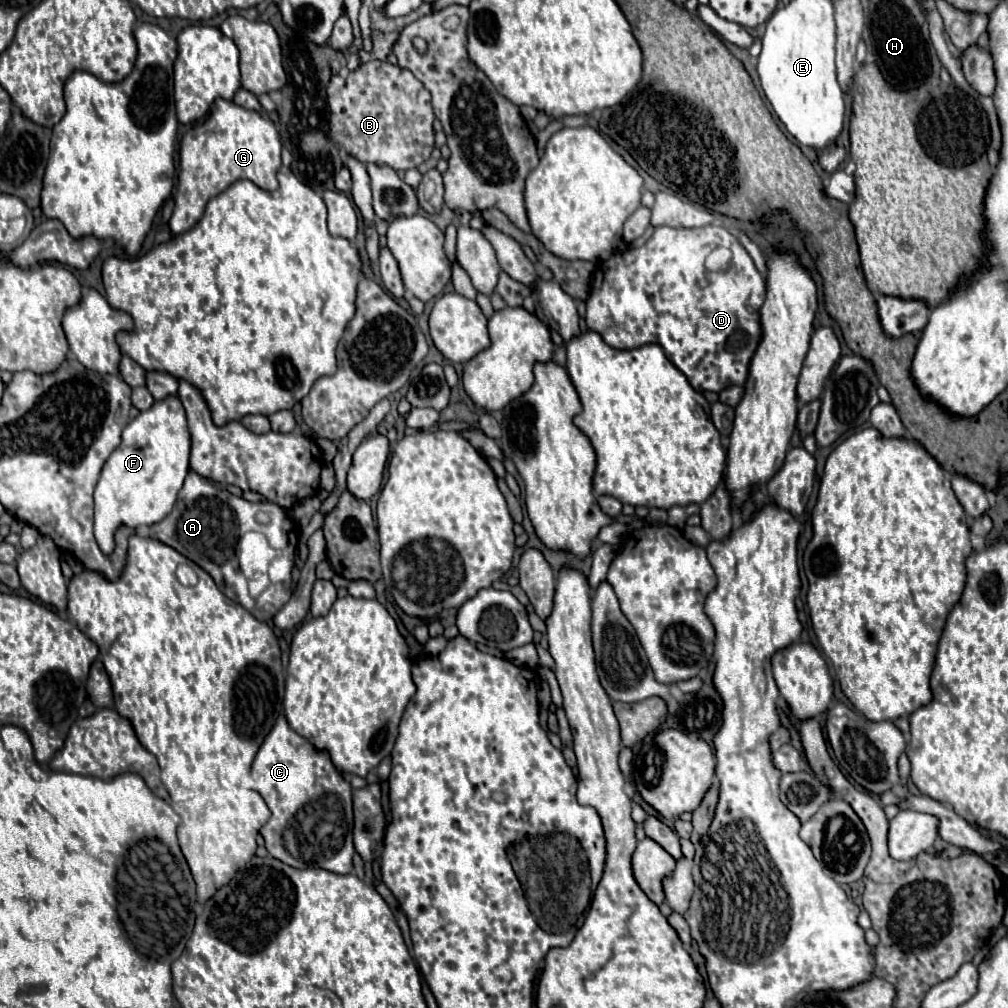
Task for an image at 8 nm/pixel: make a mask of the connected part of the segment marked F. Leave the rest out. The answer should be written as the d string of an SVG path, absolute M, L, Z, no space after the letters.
M178 397L156 401L124 427L122 443L106 459L94 491L94 537L104 555L114 551L114 535L122 525L130 529L154 525L174 509L178 491L188 475L188 455L190 433L186 411Z

